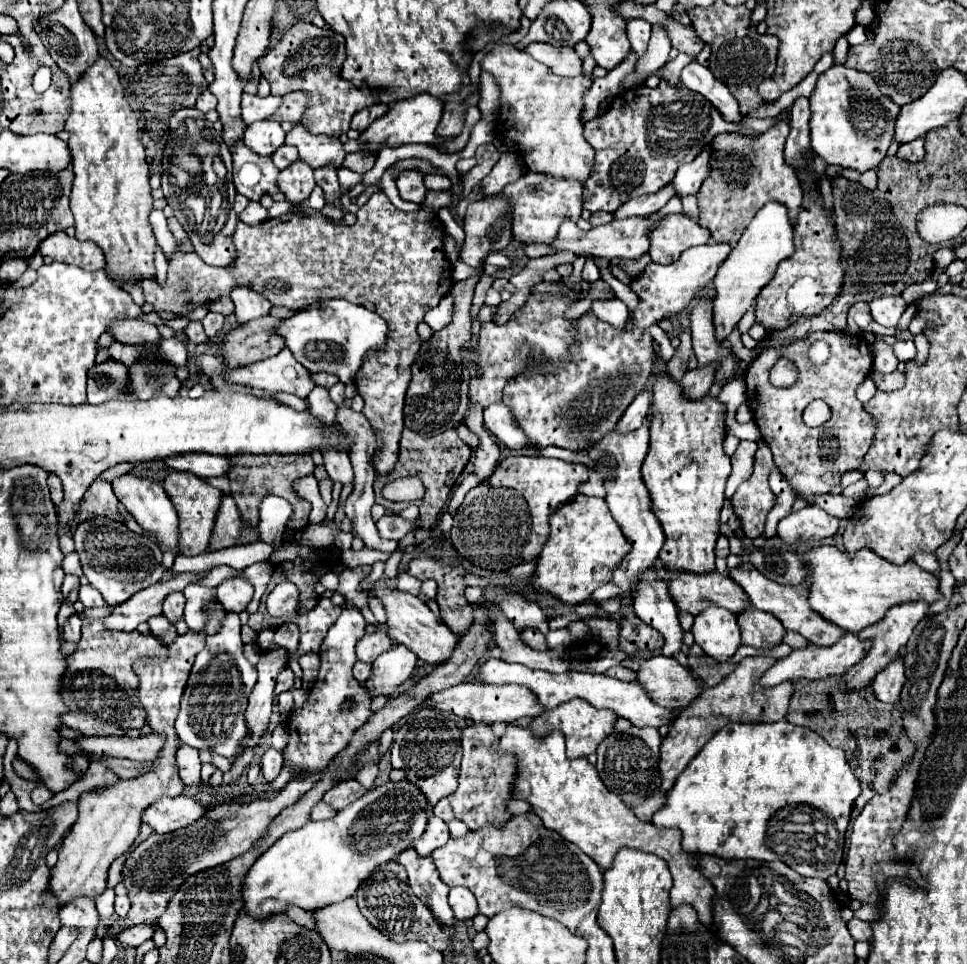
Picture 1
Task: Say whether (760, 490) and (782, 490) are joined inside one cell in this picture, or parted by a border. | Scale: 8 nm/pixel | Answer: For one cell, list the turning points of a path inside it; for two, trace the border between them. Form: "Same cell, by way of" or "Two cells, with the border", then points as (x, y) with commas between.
Two cells, with the border (763, 535), (768, 513), (776, 504), (776, 496), (769, 484), (769, 476), (771, 476), (776, 468)

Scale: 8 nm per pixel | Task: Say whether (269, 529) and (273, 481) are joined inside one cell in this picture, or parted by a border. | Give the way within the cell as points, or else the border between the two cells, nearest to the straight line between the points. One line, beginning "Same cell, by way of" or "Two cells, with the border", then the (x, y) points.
Two cells, with the border (256, 525), (259, 523), (259, 504), (264, 497), (277, 495), (287, 499), (291, 504)

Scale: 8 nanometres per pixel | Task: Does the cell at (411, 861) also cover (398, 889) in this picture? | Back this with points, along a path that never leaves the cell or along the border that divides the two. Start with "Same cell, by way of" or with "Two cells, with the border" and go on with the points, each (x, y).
Two cells, with the border (397, 860), (407, 871), (408, 883), (414, 895), (419, 897), (420, 901), (428, 906), (429, 912), (433, 913), (433, 918), (436, 918), (440, 925)

